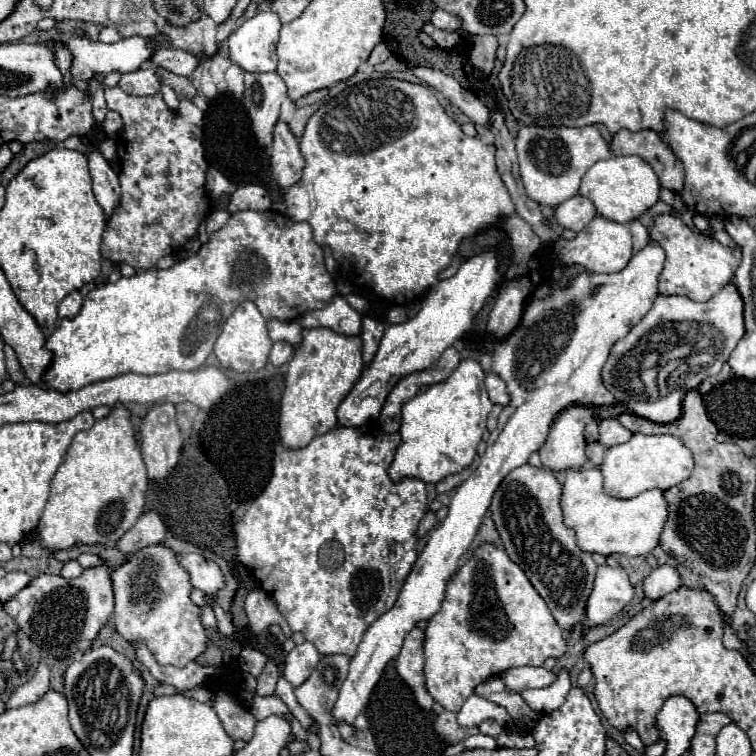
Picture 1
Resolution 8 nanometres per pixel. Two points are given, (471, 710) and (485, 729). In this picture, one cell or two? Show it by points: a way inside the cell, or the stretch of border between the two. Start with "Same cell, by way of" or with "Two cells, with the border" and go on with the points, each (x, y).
Two cells, with the border (478, 728), (478, 725), (481, 725), (484, 721), (487, 721), (488, 719), (495, 720), (500, 725), (502, 725), (502, 727), (505, 728)

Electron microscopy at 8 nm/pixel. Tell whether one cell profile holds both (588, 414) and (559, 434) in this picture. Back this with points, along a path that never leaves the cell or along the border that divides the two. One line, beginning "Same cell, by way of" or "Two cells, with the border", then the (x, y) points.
Same cell, by way of (569, 420)

